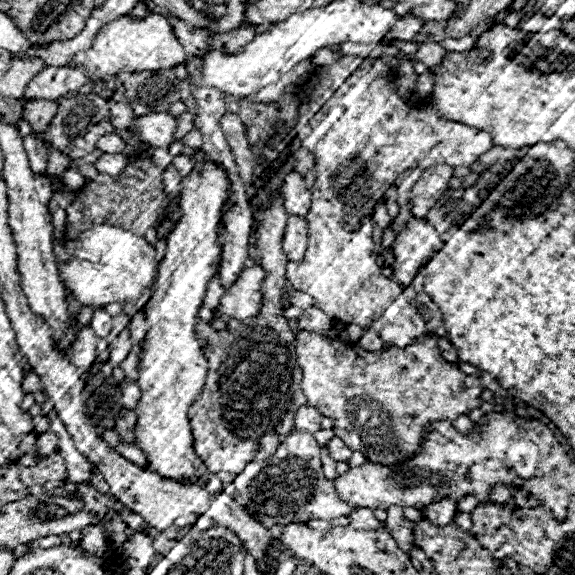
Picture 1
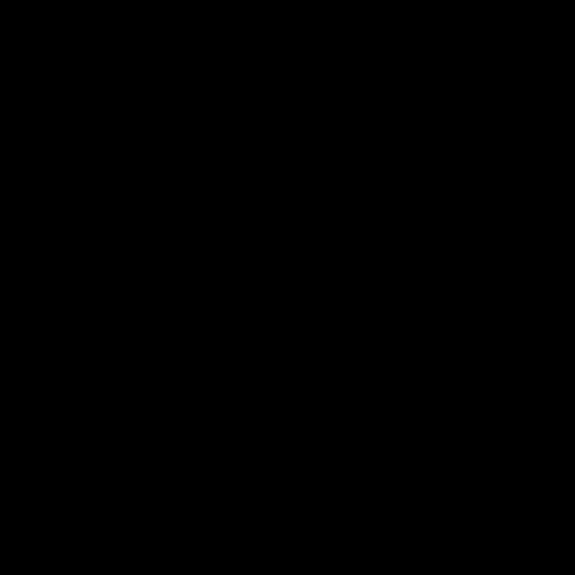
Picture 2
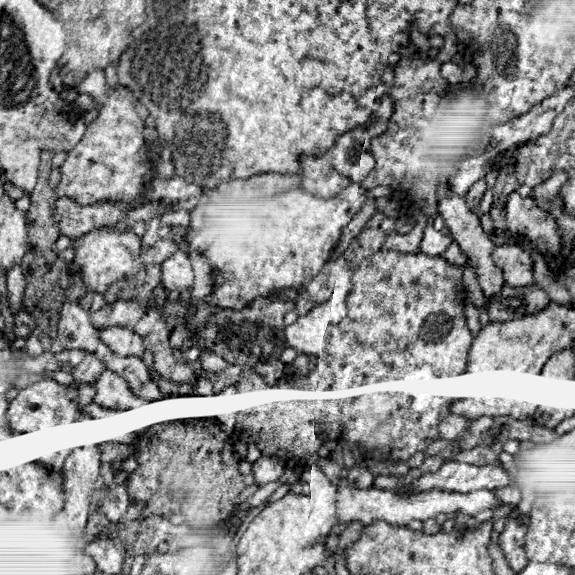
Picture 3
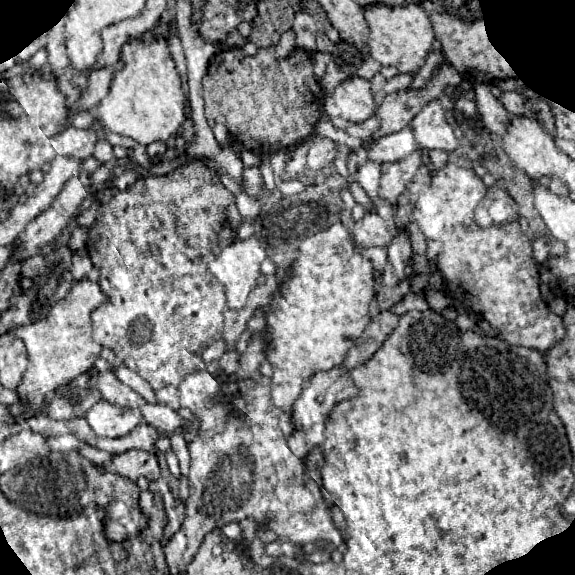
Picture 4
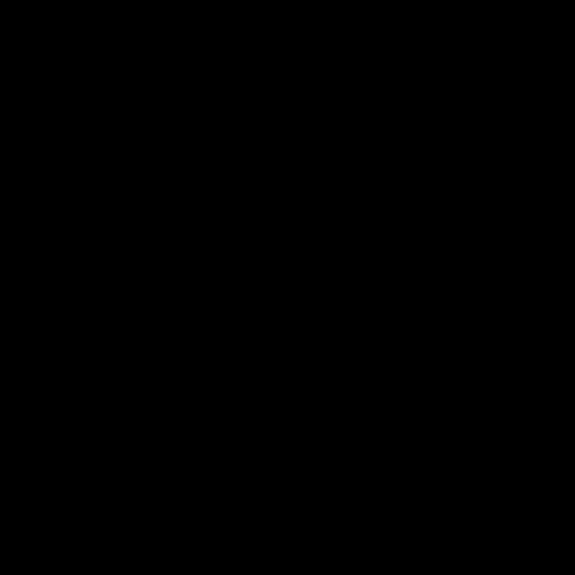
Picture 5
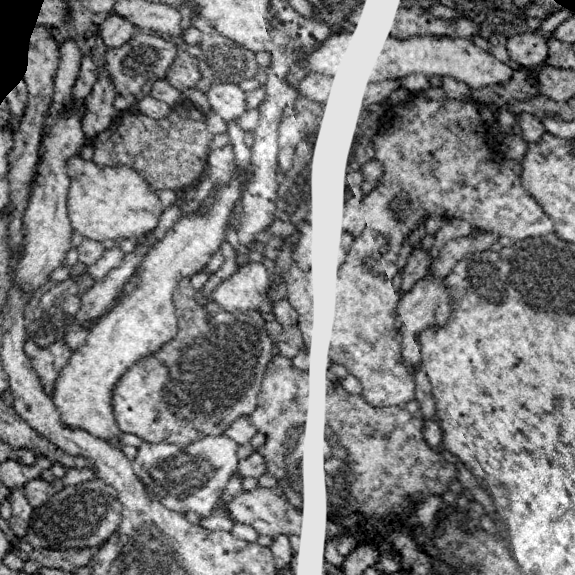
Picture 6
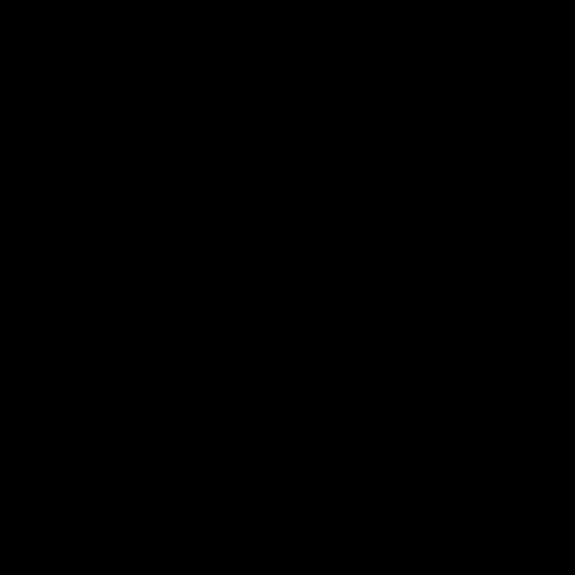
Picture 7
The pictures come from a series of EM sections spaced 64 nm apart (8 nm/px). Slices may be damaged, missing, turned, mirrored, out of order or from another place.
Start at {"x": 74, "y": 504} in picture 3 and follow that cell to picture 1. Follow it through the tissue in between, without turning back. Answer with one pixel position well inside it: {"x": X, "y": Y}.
{"x": 51, "y": 83}

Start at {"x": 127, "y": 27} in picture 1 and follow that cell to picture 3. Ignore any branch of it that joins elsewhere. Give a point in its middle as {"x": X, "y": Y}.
{"x": 41, "y": 410}

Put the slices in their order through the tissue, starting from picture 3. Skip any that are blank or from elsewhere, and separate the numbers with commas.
3, 4, 6, 1

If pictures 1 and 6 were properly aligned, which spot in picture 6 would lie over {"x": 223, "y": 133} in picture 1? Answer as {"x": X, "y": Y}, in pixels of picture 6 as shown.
{"x": 279, "y": 128}

